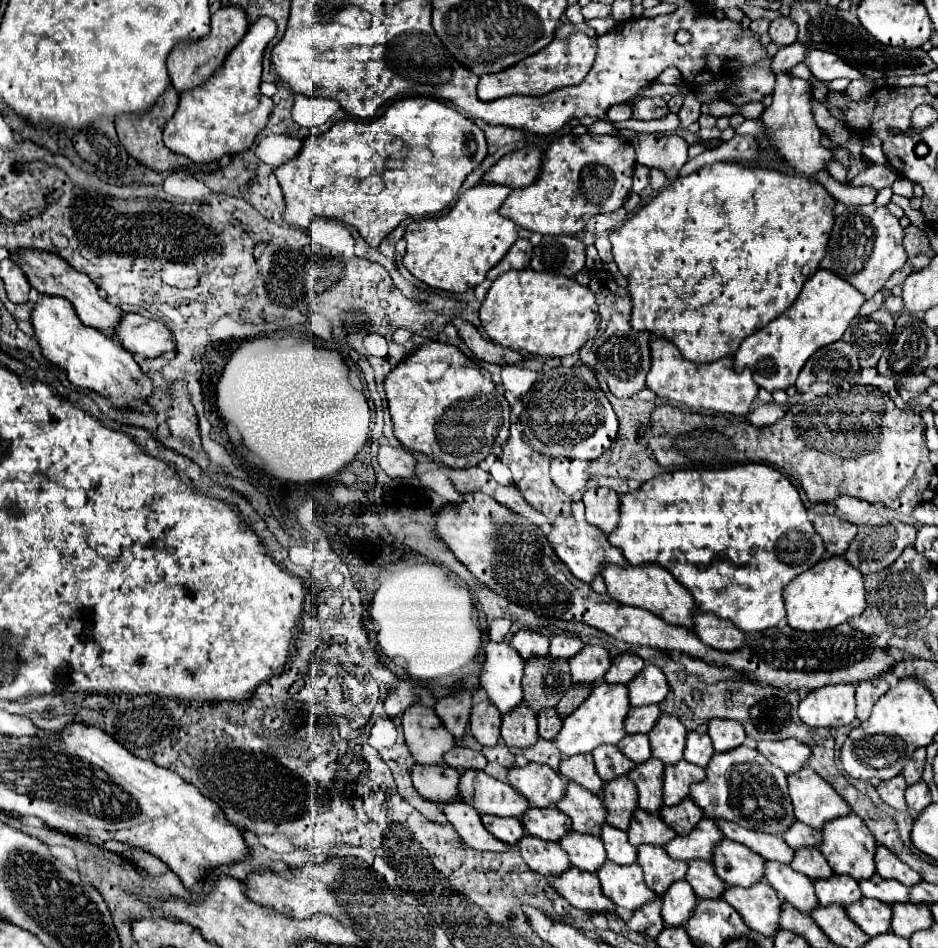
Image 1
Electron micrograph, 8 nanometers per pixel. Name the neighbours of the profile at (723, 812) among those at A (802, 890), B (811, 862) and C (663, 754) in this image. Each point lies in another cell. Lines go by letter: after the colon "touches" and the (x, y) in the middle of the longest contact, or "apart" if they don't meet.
A: apart
B: apart
C: apart

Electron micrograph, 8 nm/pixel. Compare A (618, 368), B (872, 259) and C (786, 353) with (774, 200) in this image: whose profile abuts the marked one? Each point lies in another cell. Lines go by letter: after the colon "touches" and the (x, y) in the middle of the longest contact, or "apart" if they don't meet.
A: touches (631, 314)
B: touches (828, 242)
C: touches (778, 315)

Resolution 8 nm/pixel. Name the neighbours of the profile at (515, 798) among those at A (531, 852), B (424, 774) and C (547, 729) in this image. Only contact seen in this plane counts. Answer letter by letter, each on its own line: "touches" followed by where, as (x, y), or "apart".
A: apart
B: touches (458, 787)
C: apart

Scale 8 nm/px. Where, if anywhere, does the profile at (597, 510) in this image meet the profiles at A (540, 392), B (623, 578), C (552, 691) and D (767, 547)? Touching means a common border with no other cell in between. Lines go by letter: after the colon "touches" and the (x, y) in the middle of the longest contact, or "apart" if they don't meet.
A: apart
B: apart
C: apart
D: touches (619, 515)

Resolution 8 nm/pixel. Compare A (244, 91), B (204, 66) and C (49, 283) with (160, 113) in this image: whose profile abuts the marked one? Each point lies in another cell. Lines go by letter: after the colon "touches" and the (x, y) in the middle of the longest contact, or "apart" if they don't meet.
A: touches (162, 133)
B: touches (175, 88)
C: apart

